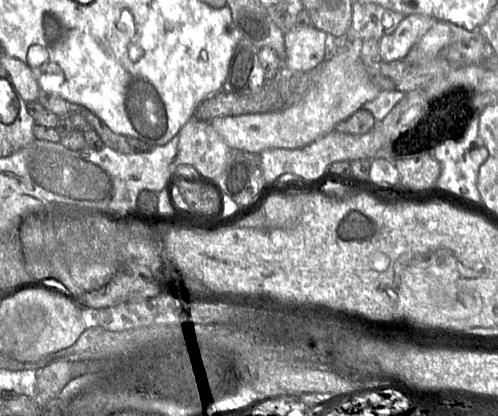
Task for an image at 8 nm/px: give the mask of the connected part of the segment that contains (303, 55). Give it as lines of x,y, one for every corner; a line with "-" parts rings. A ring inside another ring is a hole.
296,25
284,32
285,58
283,65
291,70
309,72
330,54
331,37
313,25

